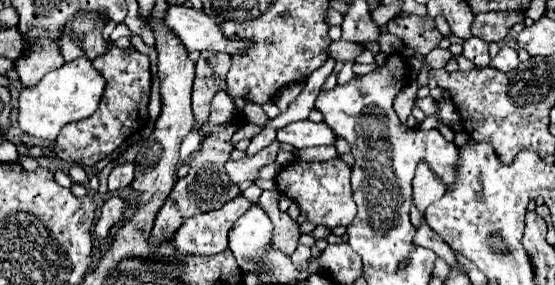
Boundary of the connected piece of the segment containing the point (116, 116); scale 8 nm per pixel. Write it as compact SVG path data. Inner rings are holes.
M112 40L108 42L108 52L94 58L92 66L104 76L106 88L98 110L86 118L66 124L54 142L56 156L80 166L96 166L100 160L110 156L128 136L140 132L148 122L148 98L150 98L150 58L140 54L136 48L116 48Z

